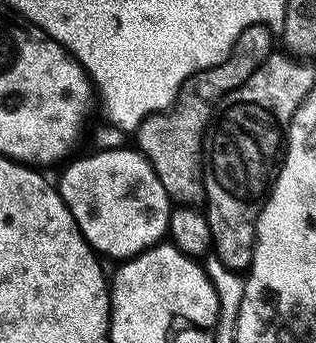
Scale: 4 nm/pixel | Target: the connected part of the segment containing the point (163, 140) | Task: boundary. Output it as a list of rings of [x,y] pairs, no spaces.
[[[266,24],[250,25],[237,35],[237,43],[231,54],[221,63],[200,73],[194,73],[181,90],[182,96],[174,105],[159,113],[150,113],[138,127],[137,148],[146,161],[157,171],[161,187],[179,207],[199,207],[207,200],[203,174],[205,172],[205,130],[213,120],[213,107],[218,106],[222,97],[229,91],[241,87],[253,71],[273,52],[272,30]]]

